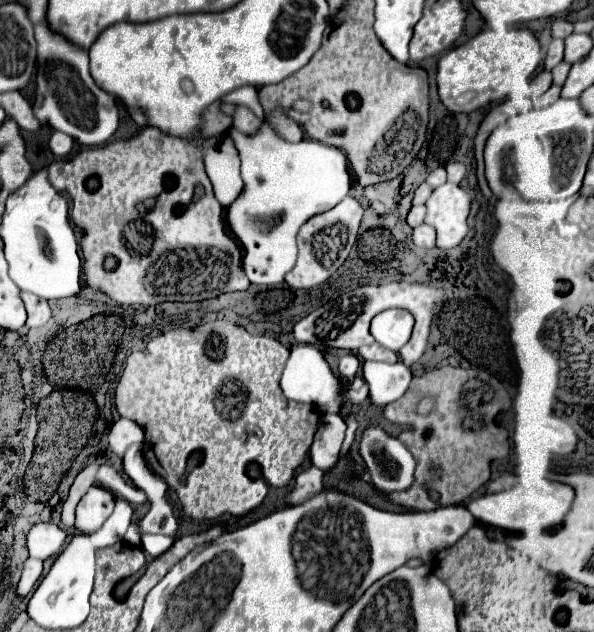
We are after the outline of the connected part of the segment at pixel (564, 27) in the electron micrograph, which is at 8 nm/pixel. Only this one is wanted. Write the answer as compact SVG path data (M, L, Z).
M555 20L551 26L553 38L567 38L573 32L573 22L569 20Z

